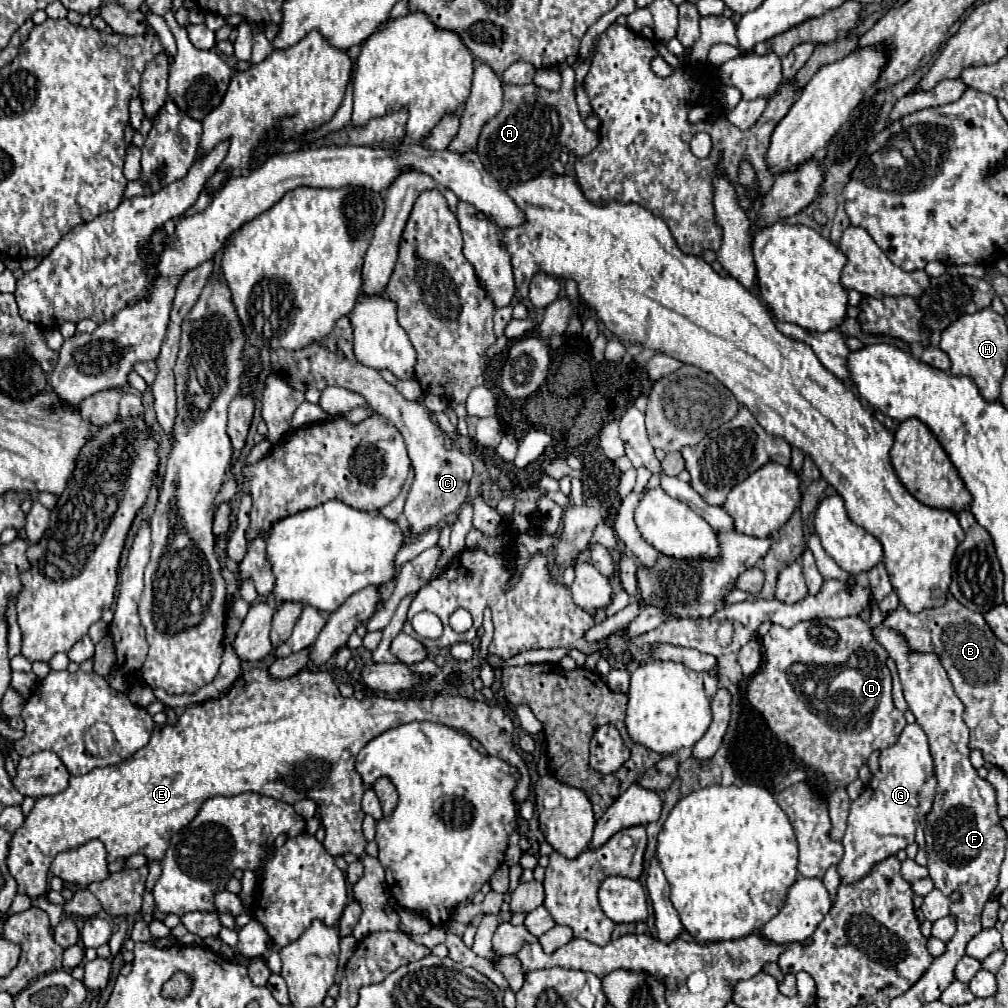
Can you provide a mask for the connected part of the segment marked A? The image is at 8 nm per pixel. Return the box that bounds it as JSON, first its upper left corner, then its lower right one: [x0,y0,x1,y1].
[476,66,598,181]

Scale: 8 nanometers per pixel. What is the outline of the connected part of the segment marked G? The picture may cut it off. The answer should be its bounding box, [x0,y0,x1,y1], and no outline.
[838,723,936,883]

